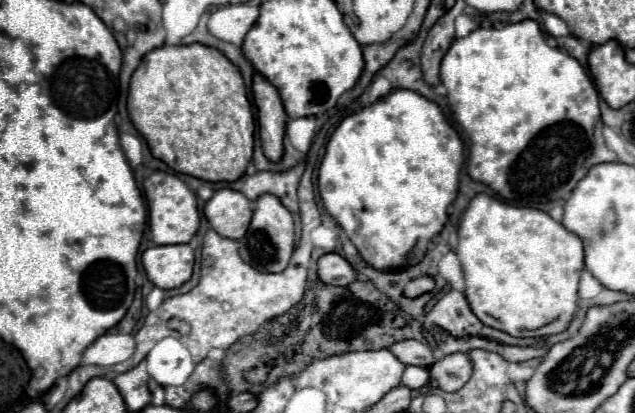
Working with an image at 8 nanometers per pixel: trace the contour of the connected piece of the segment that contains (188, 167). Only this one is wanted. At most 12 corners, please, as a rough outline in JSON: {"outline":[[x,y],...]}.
{"outline":[[215,48],[149,52],[127,108],[179,174],[253,160],[241,72]]}

